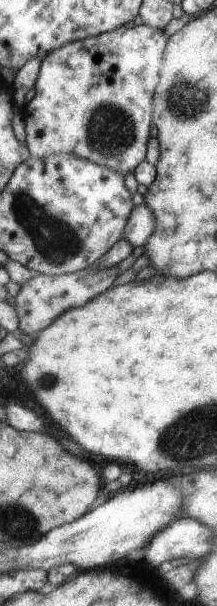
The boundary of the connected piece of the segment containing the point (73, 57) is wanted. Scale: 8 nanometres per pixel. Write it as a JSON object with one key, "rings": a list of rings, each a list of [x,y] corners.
{"rings":[[[142,24],[75,40],[42,59],[34,96],[25,103],[26,145],[31,155],[73,154],[123,175],[146,159],[151,97],[160,83],[167,41],[162,28]]]}

